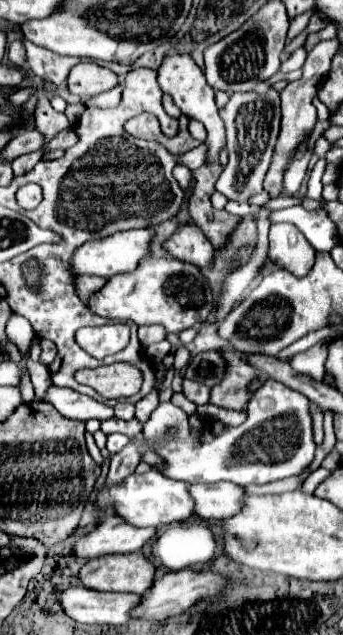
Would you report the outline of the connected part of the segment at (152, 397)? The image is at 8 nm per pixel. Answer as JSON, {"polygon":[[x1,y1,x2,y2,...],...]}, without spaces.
{"polygon":[[153,390,151,394,147,394,147,398,143,398,139,404,135,404,135,406,137,406,135,418,139,418,139,424,141,424,141,426,149,420,149,416,151,416,151,412,157,408,157,404,159,404,157,390]]}

